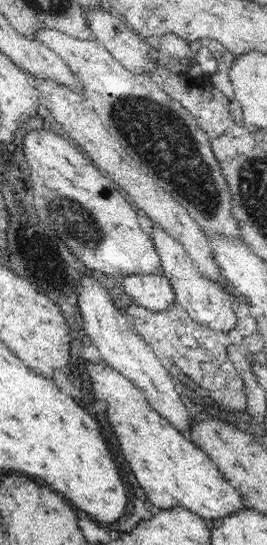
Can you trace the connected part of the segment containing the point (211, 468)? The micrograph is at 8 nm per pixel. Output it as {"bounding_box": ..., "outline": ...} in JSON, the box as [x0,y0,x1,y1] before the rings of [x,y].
{"bounding_box":[86,362,248,525],"outline":[[[98,362],[94,367],[86,363],[94,379],[92,389],[96,397],[108,403],[108,421],[116,433],[124,458],[146,491],[154,511],[171,512],[185,509],[210,525],[222,525],[220,521],[244,515],[248,507],[244,498],[224,478],[214,462],[190,439],[176,431],[161,415],[147,403],[145,397],[127,379]]]}

